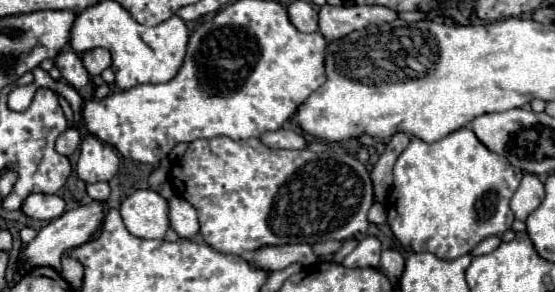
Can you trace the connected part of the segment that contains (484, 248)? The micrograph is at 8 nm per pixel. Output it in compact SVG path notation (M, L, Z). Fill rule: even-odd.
M488 237L486 241L482 241L482 243L472 251L472 255L474 255L474 257L478 257L478 255L488 255L488 253L492 253L500 243L502 243L502 241L500 241L498 237Z

